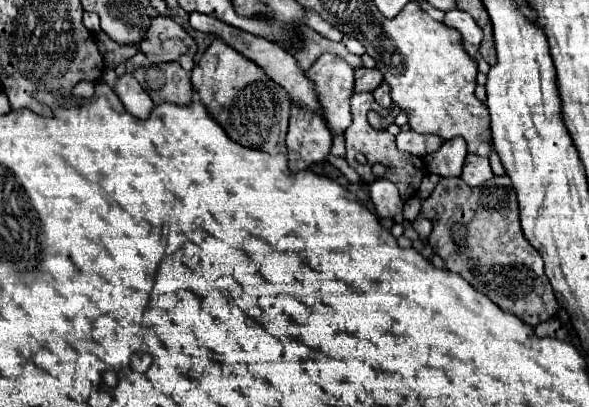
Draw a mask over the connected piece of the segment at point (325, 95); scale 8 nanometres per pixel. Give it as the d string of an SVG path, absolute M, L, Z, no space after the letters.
M325 53L309 71L305 71L305 77L315 83L315 93L331 133L343 135L351 125L349 99L355 83L353 69L341 57Z

